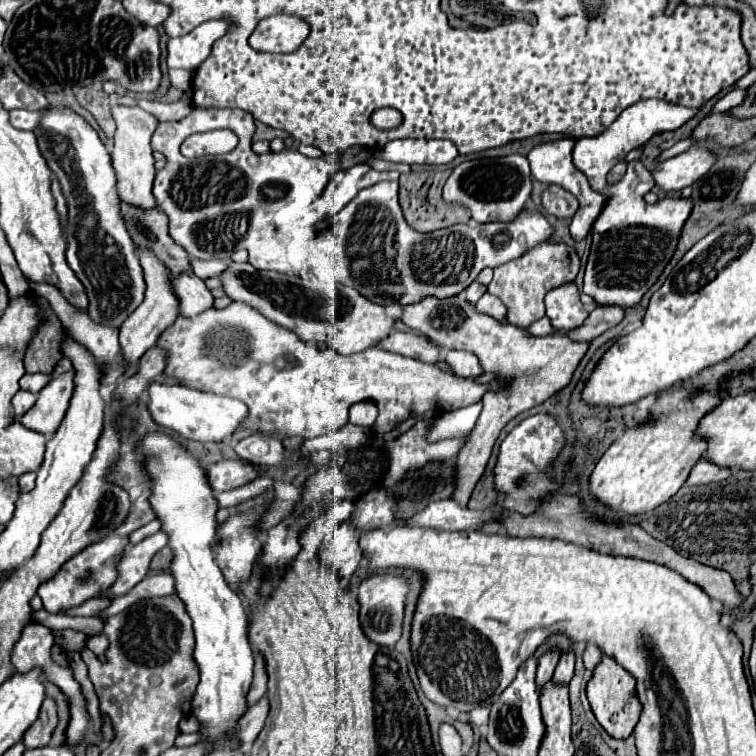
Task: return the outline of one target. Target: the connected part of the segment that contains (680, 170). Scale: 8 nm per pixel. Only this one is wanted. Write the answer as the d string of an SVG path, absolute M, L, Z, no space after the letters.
M694 145L688 151L656 165L652 177L658 189L672 193L690 187L696 179L706 175L712 163L714 163L714 155L706 147Z

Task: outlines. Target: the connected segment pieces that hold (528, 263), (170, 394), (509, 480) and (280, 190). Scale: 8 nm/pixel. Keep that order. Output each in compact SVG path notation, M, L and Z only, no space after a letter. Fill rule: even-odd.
M554 241L538 243L536 247L528 249L524 255L504 265L498 265L494 269L494 279L488 285L488 293L494 293L506 305L508 309L506 319L510 323L528 327L544 317L544 295L552 287L560 287L568 281L574 281L578 269L580 269L580 257L576 253L576 247L570 247L566 243L554 243Z
M152 381L148 385L148 411L160 427L176 431L184 439L202 443L228 439L238 429L240 419L248 415L248 409L238 399L190 389L184 385L166 385L160 381Z
M538 413L534 417L524 419L518 427L514 427L514 431L510 431L508 437L502 441L498 463L494 467L494 481L496 489L500 491L496 505L504 507L508 513L510 511L532 513L538 501L548 497L548 491L556 489L556 483L552 483L546 477L546 471L562 445L564 445L562 429L550 415Z
M194 109L188 117L180 119L180 121L164 121L156 127L151 137L151 147L153 151L160 151L166 157L166 167L160 169L156 173L154 179L154 197L156 197L156 205L168 215L170 219L170 237L186 249L186 253L190 257L196 259L222 259L232 255L232 251L236 249L248 249L250 251L250 263L264 271L264 269L274 269L274 271L282 271L288 273L290 265L286 263L286 253L278 253L278 251L268 251L270 245L274 243L274 235L276 235L276 225L274 225L274 213L284 207L286 203L290 203L290 199L294 195L300 195L306 187L310 191L322 191L322 183L320 179L316 179L314 171L316 171L316 161L324 161L324 159L334 159L334 173L340 169L348 169L358 161L366 161L372 151L364 149L364 147L352 147L344 153L332 153L332 155L322 155L318 159L306 157L298 151L280 151L280 153L266 153L266 155L256 155L252 151L252 137L254 137L254 117L242 109ZM218 127L230 129L238 135L240 143L234 151L226 153L226 155L208 155L202 159L186 159L180 153L180 145L182 141L192 135L202 131L216 130Z

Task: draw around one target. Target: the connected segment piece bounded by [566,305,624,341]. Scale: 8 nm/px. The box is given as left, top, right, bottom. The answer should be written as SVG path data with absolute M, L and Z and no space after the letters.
M598 305L584 321L584 325L570 329L566 335L572 341L592 341L594 337L602 335L610 327L618 325L624 317L624 307L618 305Z

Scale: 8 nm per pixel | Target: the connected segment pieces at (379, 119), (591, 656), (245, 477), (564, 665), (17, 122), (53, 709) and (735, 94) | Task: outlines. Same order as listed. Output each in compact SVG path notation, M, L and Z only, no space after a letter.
M382 107L382 109L376 109L372 113L370 121L378 129L392 129L392 127L398 127L402 123L402 113L394 107Z
M590 643L584 651L584 667L592 671L596 667L596 663L600 663L600 661L602 661L602 651Z
M240 461L212 463L212 465L206 465L206 471L208 471L208 477L212 479L212 487L216 487L216 491L228 491L234 487L242 487L258 475L258 471L254 467L244 465Z
M566 653L560 657L560 663L554 671L552 681L554 681L554 685L568 685L572 675L574 675L574 653Z
M12 109L12 111L8 111L8 115L10 115L10 123L14 127L26 129L26 131L32 131L40 119L36 111L32 113L32 111L24 111L24 109Z
M46 699L40 708L38 719L30 725L30 729L24 733L22 743L26 745L26 749L34 749L34 747L44 747L50 743L52 739L52 731L58 725L58 715L56 703L54 699Z
M732 89L732 91L728 91L712 109L710 109L710 113L708 115L712 115L712 113L720 113L720 111L728 111L730 107L734 107L734 105L738 105L742 99L744 99L744 95L746 95L746 91L744 89Z

